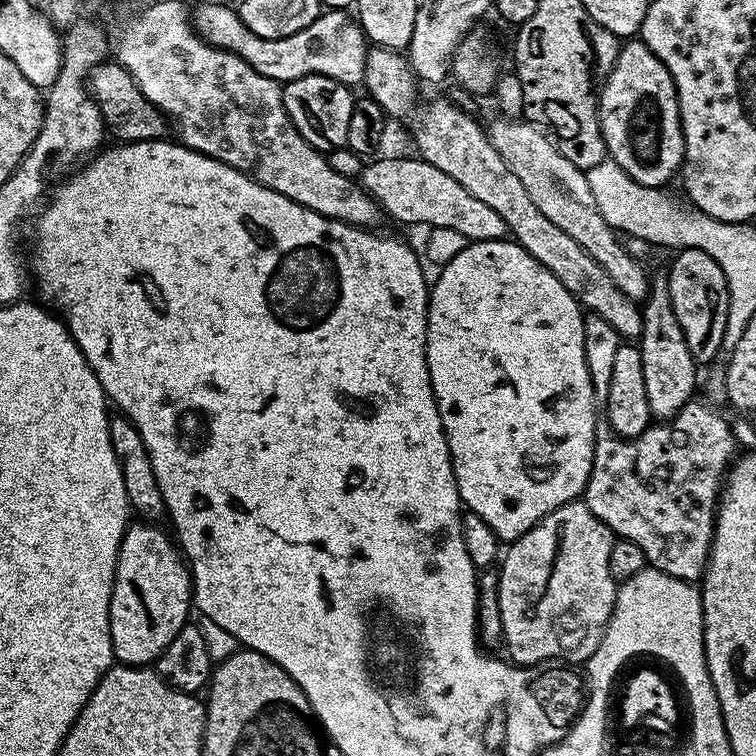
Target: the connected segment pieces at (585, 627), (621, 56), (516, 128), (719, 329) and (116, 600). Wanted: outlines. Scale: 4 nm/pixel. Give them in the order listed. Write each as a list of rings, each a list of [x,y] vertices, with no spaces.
[[[573,502],[570,504],[563,504],[558,510],[554,510],[550,514],[546,514],[538,523],[534,525],[526,534],[522,534],[517,538],[517,540],[511,541],[507,545],[506,551],[503,553],[502,559],[499,561],[498,569],[500,568],[500,572],[498,571],[498,595],[500,597],[500,621],[502,622],[502,626],[504,627],[504,631],[502,633],[503,643],[506,645],[508,643],[508,652],[512,655],[512,660],[516,664],[526,664],[525,666],[540,666],[545,662],[560,662],[560,660],[565,656],[565,661],[568,662],[576,662],[572,660],[580,660],[580,662],[587,661],[588,657],[591,656],[592,651],[596,649],[596,645],[598,643],[598,637],[603,633],[604,629],[608,627],[608,620],[612,616],[612,611],[614,610],[614,606],[616,605],[616,590],[618,587],[618,581],[610,574],[610,550],[612,549],[614,543],[614,533],[604,525],[598,518],[594,518],[594,514],[590,514],[590,510],[584,505],[582,502]]]
[[[632,38],[621,43],[612,72],[598,93],[598,111],[600,133],[604,135],[607,155],[618,162],[618,166],[622,166],[622,170],[626,170],[626,174],[630,174],[634,182],[638,182],[643,188],[659,188],[667,185],[667,180],[675,172],[677,175],[681,171],[684,162],[684,135],[680,125],[680,107],[674,78],[670,70],[666,70],[664,63],[644,45],[643,40]]]
[[[497,118],[492,125],[488,124],[488,138],[498,154],[506,162],[506,166],[526,186],[526,194],[530,194],[530,202],[542,210],[554,226],[566,230],[606,274],[610,274],[614,286],[626,294],[626,298],[644,302],[649,293],[650,276],[644,273],[644,268],[620,245],[621,237],[598,214],[598,205],[594,203],[594,194],[590,194],[590,182],[585,169],[574,166],[570,158],[563,156],[557,150],[553,137],[543,127],[537,126],[523,118]]]
[[[697,248],[677,251],[672,260],[672,268],[667,269],[670,302],[673,312],[681,324],[685,342],[697,365],[703,366],[715,358],[724,348],[726,334],[726,314],[728,313],[728,287],[722,266]]]
[[[136,522],[124,531],[108,611],[112,654],[121,664],[151,665],[190,620],[192,574],[173,537],[165,532],[152,522]]]

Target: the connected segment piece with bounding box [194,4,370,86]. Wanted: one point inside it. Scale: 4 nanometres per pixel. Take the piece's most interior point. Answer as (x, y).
(335, 46)

